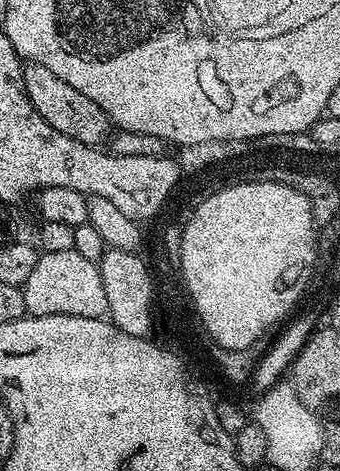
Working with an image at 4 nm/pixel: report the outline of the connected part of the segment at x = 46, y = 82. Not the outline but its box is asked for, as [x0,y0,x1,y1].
[22,61,111,147]

